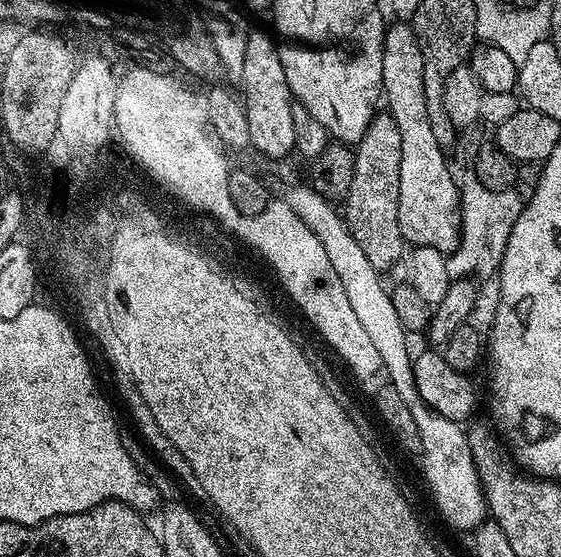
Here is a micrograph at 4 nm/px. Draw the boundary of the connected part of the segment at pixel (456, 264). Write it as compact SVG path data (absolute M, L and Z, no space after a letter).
M472 171L461 176L459 184L461 197L462 235L458 249L446 258L446 268L450 279L467 279L480 277L493 278L502 263L504 249L511 235L512 225L522 212L524 201L513 188L508 190L488 189L480 183Z

